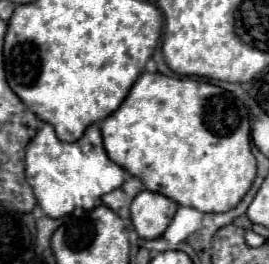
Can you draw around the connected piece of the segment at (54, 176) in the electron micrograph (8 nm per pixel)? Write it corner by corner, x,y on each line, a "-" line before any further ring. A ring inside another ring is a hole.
44,123
36,131
36,135
30,139
28,147
26,147
26,181
32,187
34,195
36,195
37,203
34,208
34,213
37,219
44,217
44,215
58,219
58,217
64,217
64,215
72,213
76,207
90,211
90,207
96,207
96,203
100,201
102,195
118,189
124,183
124,179
126,179
124,169
118,167
106,155
104,147
102,147
102,133
100,133
98,125
90,125
76,143
64,143
64,141
60,141
56,137
54,129
48,123

